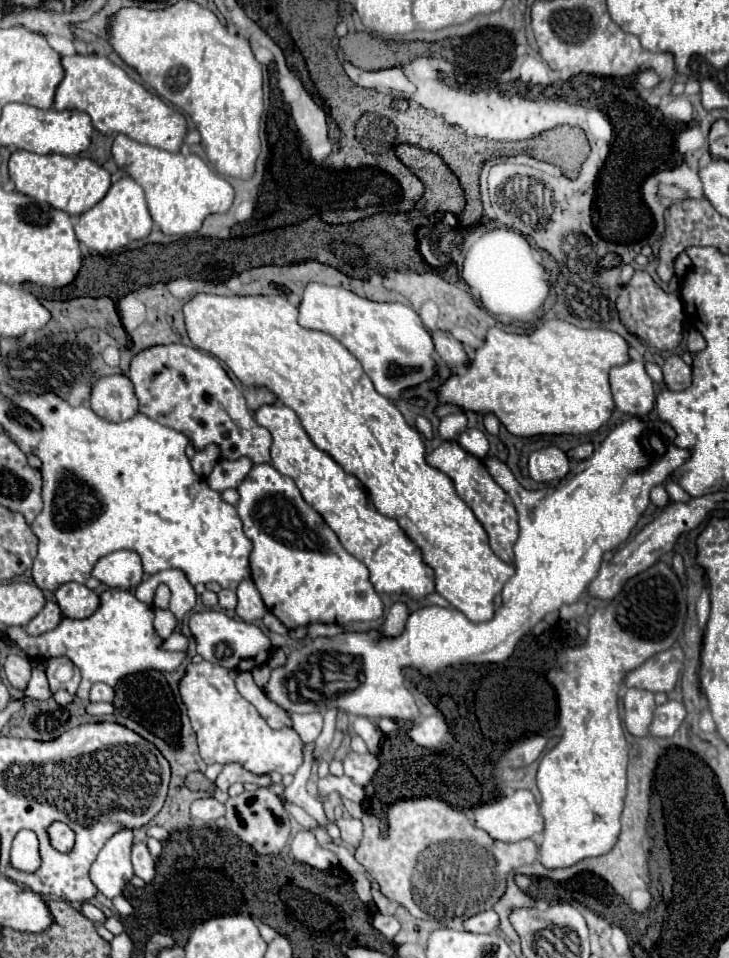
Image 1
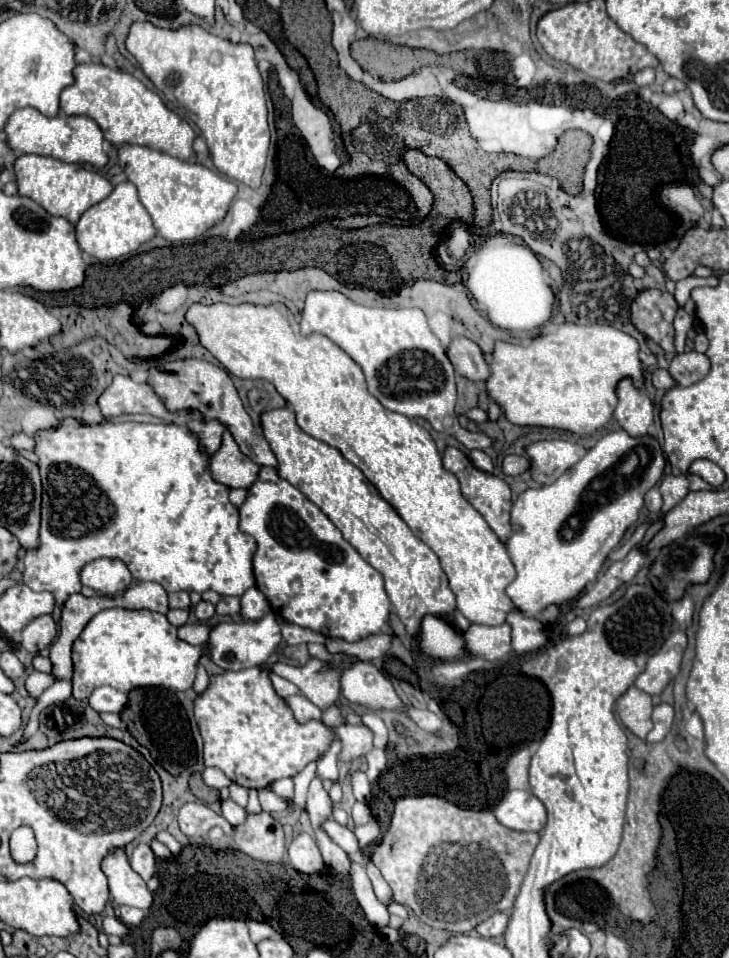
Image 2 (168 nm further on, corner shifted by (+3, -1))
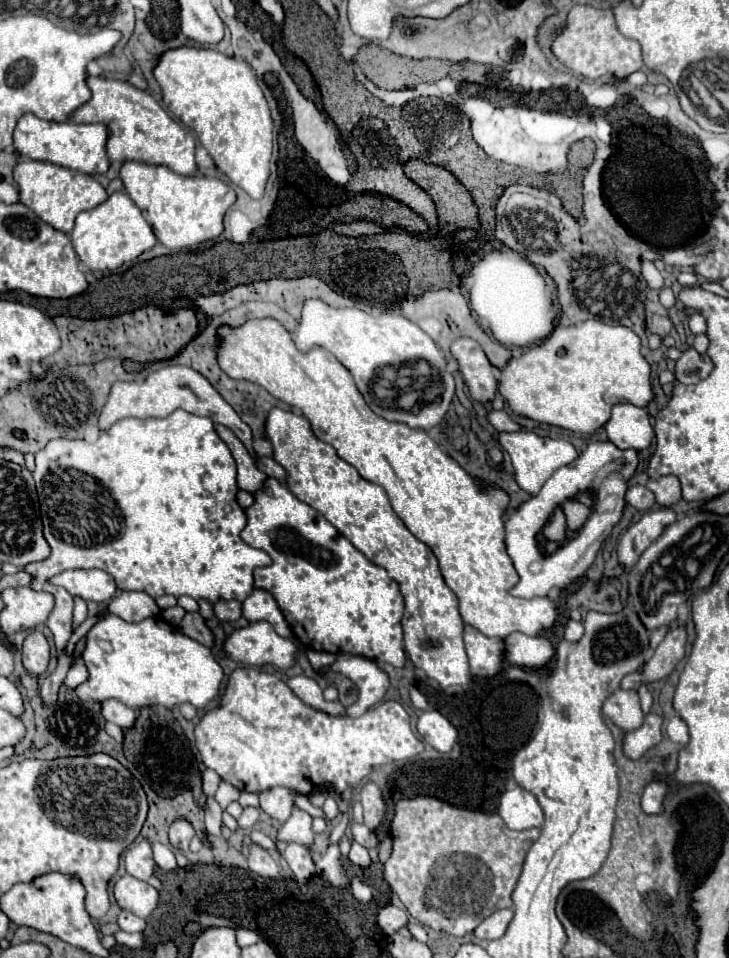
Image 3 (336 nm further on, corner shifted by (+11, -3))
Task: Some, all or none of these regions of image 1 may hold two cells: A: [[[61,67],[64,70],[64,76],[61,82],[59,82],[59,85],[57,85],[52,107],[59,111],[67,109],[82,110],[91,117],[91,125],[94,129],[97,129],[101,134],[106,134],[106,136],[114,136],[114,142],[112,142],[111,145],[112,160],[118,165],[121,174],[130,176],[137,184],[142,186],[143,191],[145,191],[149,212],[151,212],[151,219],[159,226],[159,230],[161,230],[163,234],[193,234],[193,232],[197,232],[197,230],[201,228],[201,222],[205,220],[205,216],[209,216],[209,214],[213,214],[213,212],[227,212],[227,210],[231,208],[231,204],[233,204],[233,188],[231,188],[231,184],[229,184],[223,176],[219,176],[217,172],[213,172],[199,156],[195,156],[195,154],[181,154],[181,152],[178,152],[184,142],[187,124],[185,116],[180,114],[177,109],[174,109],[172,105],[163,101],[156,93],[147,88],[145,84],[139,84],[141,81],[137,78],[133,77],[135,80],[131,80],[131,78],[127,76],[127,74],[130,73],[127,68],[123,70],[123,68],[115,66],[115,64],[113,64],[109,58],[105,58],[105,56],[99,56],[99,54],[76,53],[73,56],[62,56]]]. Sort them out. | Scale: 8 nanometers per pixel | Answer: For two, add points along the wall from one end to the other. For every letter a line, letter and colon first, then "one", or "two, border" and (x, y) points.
A: two, border (113, 135), (125, 133), (142, 143), (149, 143), (168, 151), (177, 152)

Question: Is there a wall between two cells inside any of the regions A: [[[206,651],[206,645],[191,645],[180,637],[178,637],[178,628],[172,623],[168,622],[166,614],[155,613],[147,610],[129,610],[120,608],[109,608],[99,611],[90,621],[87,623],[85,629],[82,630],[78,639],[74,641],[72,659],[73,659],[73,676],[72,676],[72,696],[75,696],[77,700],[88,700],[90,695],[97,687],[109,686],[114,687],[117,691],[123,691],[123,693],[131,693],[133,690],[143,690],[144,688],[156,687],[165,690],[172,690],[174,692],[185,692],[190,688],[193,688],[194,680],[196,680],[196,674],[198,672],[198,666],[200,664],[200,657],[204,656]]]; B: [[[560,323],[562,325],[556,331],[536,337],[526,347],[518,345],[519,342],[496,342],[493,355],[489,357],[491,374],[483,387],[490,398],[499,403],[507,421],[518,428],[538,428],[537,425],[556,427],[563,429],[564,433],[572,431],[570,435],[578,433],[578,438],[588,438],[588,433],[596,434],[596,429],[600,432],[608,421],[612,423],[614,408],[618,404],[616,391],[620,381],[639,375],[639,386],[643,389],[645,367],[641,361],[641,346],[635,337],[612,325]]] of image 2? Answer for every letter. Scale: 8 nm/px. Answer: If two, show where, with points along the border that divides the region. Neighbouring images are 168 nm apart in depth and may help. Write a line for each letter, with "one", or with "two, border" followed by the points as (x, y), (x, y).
A: one
B: one

